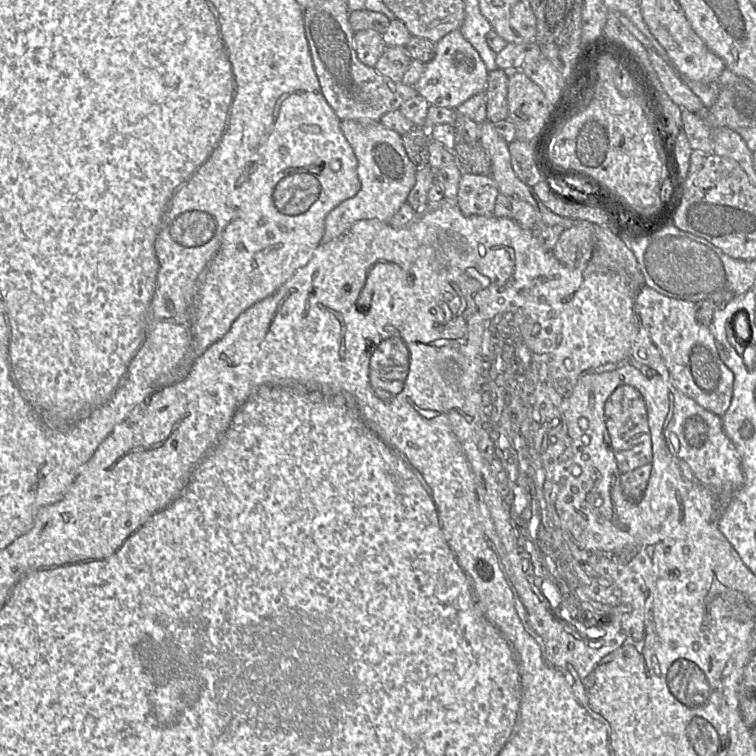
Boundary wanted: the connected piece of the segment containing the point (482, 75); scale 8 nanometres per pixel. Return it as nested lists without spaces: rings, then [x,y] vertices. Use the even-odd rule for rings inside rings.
[[[459,29],[437,42],[435,57],[425,63],[424,72],[413,87],[430,105],[456,109],[470,97],[485,91],[488,73],[479,53]]]

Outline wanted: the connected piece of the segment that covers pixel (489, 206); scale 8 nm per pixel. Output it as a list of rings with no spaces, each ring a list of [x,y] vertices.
[[[462,174],[456,202],[466,216],[492,216],[499,193],[490,175]]]

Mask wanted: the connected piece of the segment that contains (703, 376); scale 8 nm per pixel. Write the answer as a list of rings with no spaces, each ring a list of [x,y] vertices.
[[[643,285],[636,298],[636,310],[660,351],[675,388],[704,409],[722,417],[731,404],[734,374],[721,360],[709,327],[696,320],[695,303],[667,297]]]

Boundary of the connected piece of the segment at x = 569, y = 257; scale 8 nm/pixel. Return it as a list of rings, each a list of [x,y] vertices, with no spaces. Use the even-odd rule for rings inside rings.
[[[580,221],[560,234],[552,252],[561,264],[577,268],[590,261],[596,245],[594,225],[589,221]]]

